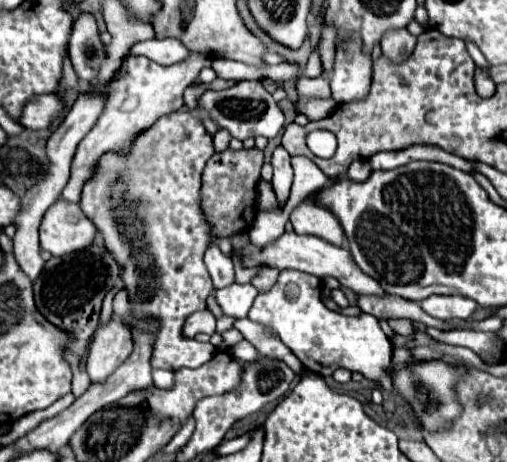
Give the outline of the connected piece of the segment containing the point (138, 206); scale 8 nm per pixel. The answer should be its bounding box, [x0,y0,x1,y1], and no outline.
[80,111,216,369]

